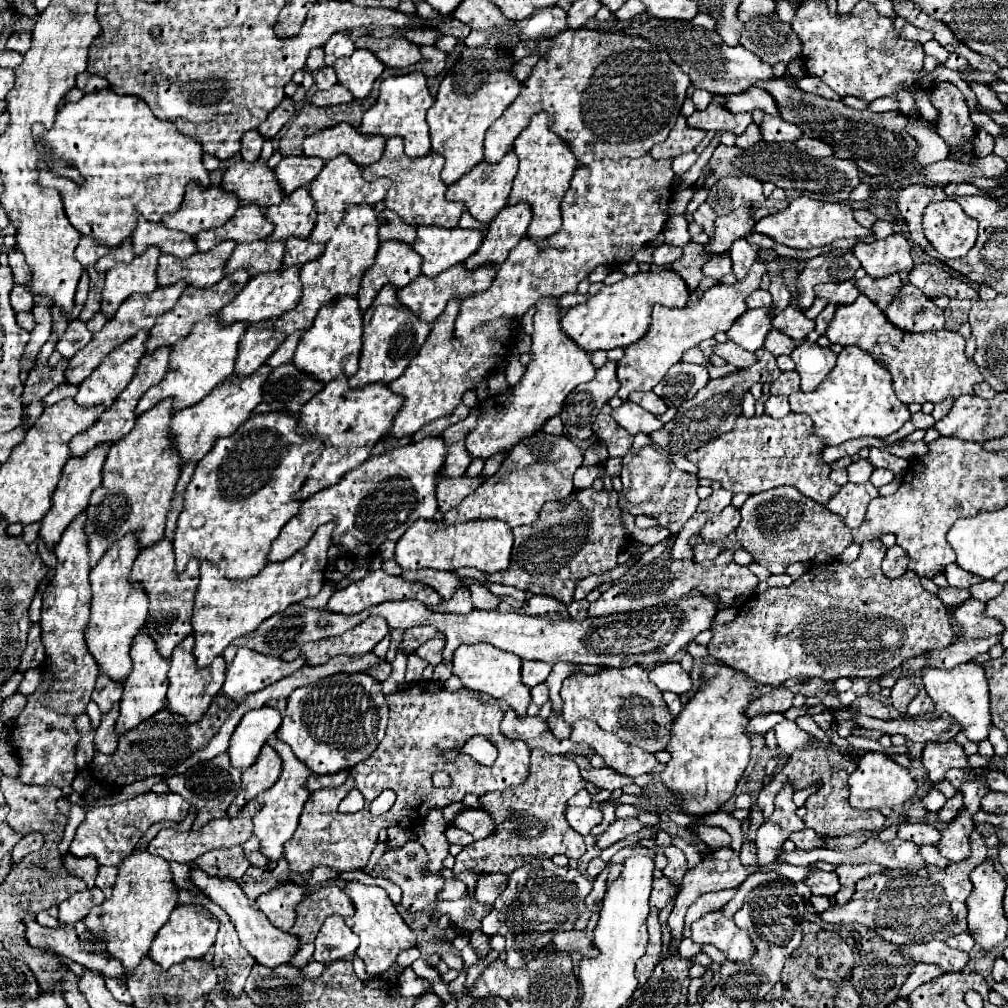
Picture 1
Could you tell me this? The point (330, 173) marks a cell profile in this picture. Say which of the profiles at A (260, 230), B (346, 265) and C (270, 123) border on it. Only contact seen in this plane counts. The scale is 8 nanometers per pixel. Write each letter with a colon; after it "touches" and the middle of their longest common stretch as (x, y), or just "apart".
A: apart
B: touches (344, 215)
C: apart

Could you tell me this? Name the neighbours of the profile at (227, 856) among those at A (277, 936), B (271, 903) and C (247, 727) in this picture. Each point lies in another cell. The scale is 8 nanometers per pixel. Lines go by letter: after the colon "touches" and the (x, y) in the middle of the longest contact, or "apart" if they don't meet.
A: touches (214, 874)
B: apart
C: apart

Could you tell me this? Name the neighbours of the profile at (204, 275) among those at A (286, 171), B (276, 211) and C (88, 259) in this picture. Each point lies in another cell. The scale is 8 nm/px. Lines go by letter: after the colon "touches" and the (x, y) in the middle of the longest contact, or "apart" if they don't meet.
A: apart
B: apart
C: apart

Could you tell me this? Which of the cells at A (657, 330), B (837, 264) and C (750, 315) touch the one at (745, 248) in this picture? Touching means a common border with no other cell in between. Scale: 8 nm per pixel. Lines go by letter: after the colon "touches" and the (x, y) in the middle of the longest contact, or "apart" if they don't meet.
A: touches (749, 270)
B: apart
C: apart

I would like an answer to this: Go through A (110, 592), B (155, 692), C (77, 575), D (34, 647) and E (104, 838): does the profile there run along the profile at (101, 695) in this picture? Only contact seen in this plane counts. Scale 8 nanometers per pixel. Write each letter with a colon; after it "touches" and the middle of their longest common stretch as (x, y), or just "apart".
A: touches (109, 676)
B: touches (122, 691)
C: touches (95, 684)
D: apart
E: apart

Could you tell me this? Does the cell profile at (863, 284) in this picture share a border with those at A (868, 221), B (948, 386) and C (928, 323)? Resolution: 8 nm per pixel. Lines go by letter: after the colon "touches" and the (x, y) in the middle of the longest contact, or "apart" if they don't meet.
A: apart
B: touches (871, 301)
C: touches (894, 296)

